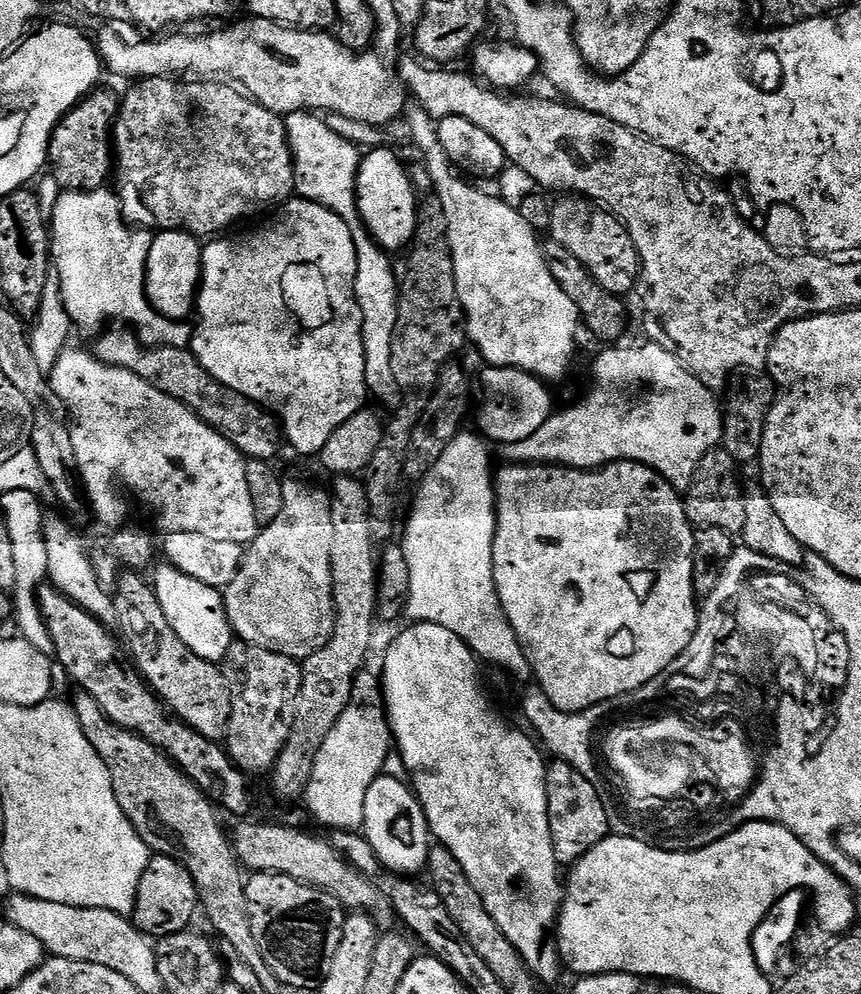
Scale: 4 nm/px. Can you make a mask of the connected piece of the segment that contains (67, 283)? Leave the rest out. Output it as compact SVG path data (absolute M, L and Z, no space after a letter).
M107 187L98 188L94 192L64 190L59 193L61 196L57 198L56 205L50 208L50 256L54 261L54 269L61 278L61 294L71 323L77 329L100 330L109 322L123 322L125 325L135 326L141 333L149 332L156 339L153 341L163 342L173 348L188 348L192 342L193 325L168 320L155 311L148 300L146 273L152 236L147 231L137 230L126 223L119 195L115 191L108 191Z

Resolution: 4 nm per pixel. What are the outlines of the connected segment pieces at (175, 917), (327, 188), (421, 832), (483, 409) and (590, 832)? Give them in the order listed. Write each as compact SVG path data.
M153 855L148 861L148 869L140 879L140 889L136 891L136 906L130 916L141 932L152 938L172 936L185 931L191 924L192 915L198 912L198 899L194 878L175 857Z
M302 111L287 115L284 120L294 155L298 192L303 199L315 200L316 203L329 208L331 212L337 212L343 219L346 216L352 216L352 198L356 195L356 176L360 173L362 156L348 139L332 130L319 118L322 119L315 113Z
M388 775L377 776L370 790L366 790L362 836L368 841L368 846L377 861L383 867L385 864L390 871L396 872L392 874L416 874L412 872L427 865L430 851L424 809L419 806L414 807L414 793L403 779L400 781L398 777Z
M488 366L480 376L480 384L484 387L484 401L480 404L480 428L489 441L497 440L503 446L511 446L530 438L540 429L543 424L548 423L554 415L552 408L552 396L548 393L549 385L540 377L532 375L531 372L523 372L521 368L497 368Z
M566 762L549 763L546 768L546 794L548 795L548 821L550 822L550 838L554 846L554 854L556 855L556 863L560 866L571 866L591 850L594 846L598 846L598 842L602 842L610 834L608 828L608 820L610 824L610 808L606 803L605 797L602 795L601 789L591 784L582 773L576 768L571 768Z

